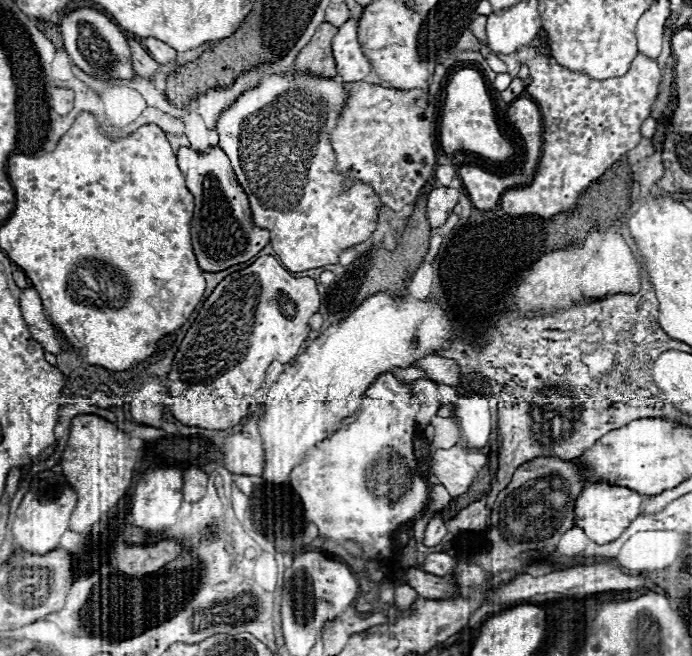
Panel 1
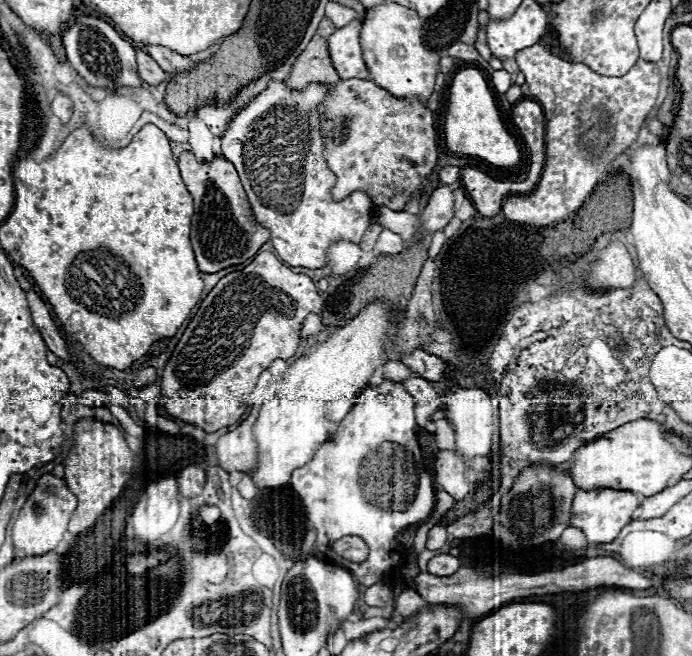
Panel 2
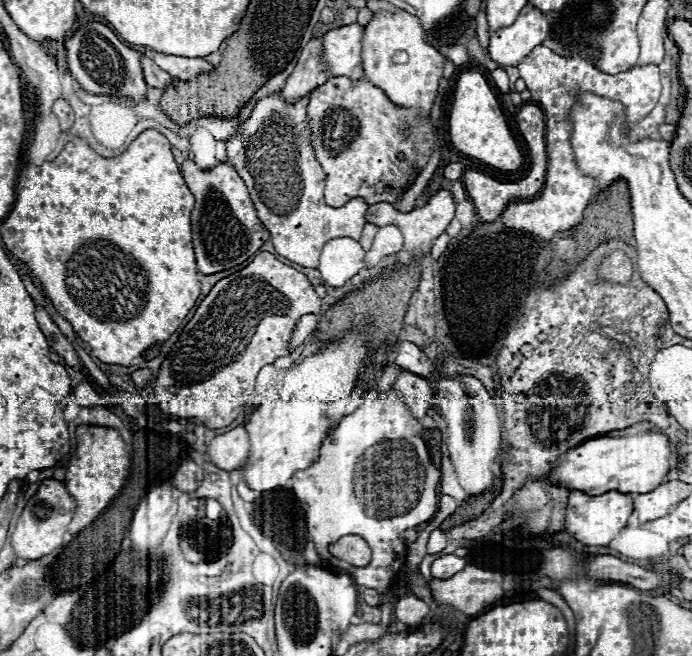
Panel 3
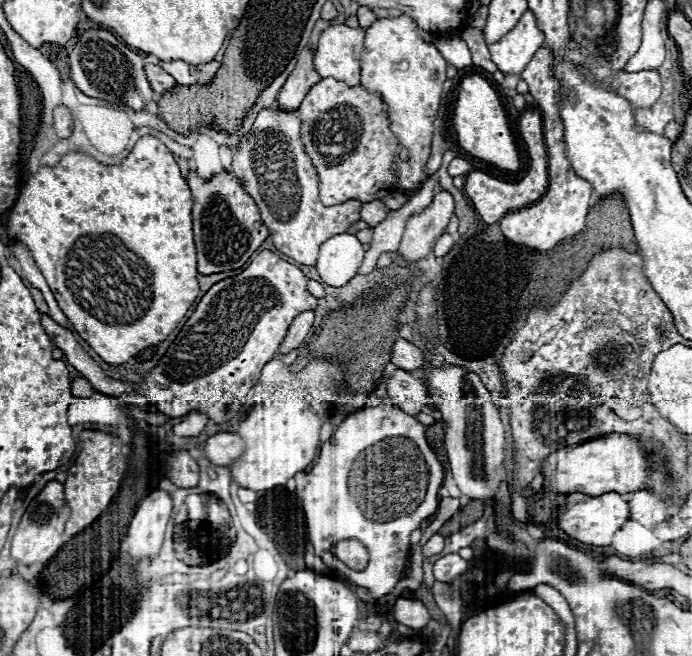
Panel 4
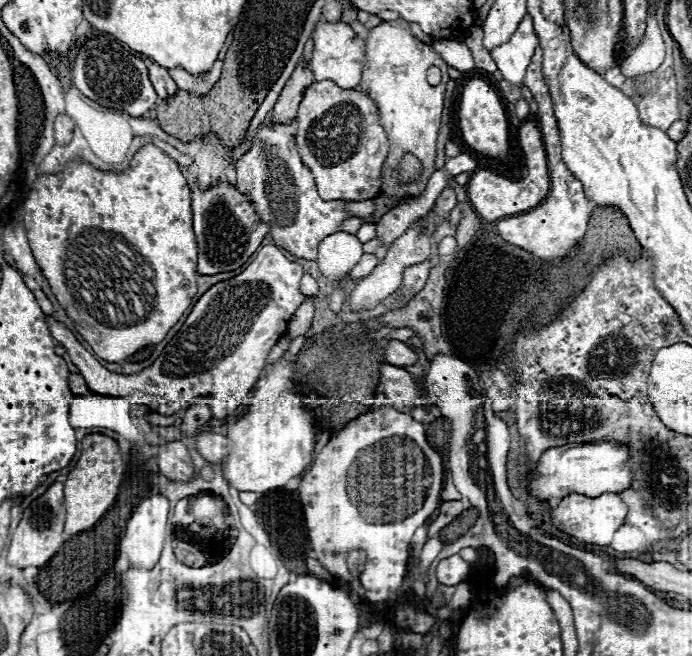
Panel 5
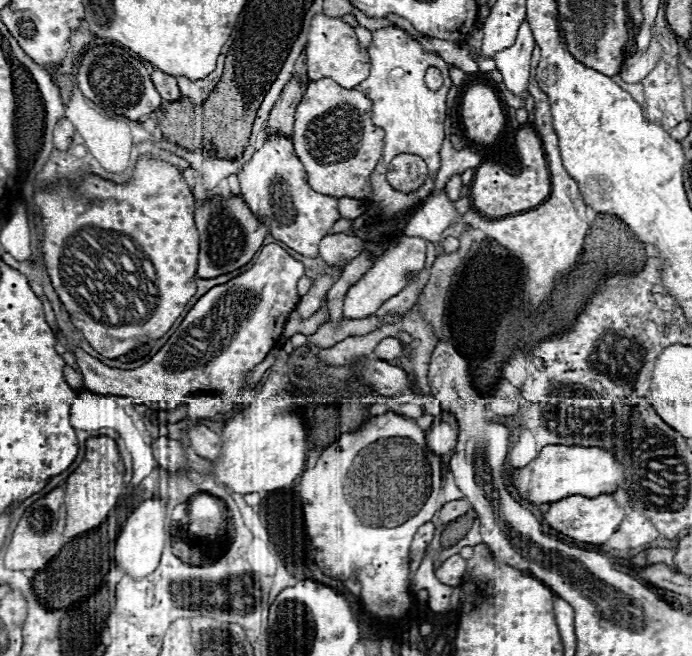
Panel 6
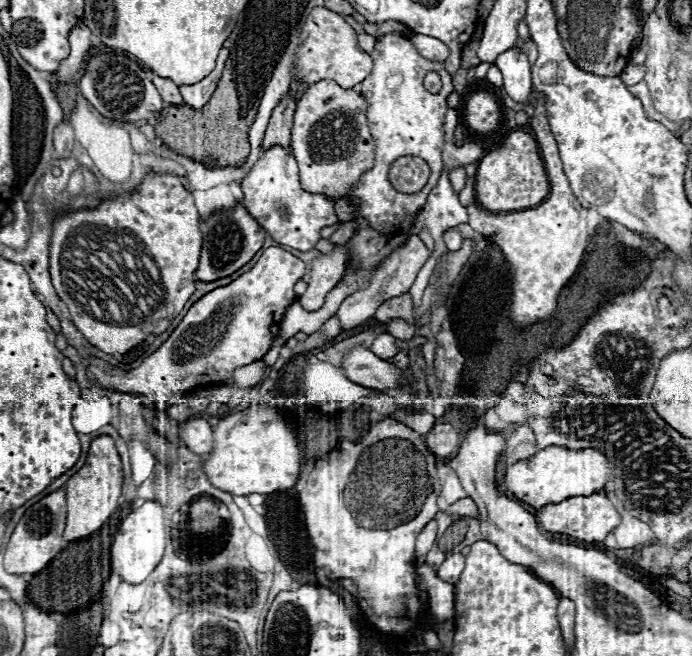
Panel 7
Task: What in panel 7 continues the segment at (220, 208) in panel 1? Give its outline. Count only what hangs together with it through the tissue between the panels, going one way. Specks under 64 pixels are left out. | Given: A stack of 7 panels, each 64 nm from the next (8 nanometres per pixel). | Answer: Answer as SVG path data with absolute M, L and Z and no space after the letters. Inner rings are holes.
M234 204L230 210L216 210L206 220L200 220L202 232L202 254L196 270L196 278L202 282L212 282L224 276L230 276L244 264L248 264L254 254L262 248L266 232L264 228L248 214L242 204Z

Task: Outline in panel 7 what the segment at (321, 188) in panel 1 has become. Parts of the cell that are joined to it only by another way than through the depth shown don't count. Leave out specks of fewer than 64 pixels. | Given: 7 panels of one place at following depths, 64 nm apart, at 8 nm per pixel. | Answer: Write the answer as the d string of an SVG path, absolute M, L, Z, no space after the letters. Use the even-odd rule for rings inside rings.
M272 146L260 154L256 164L248 170L242 180L244 206L258 220L258 224L280 244L292 246L300 252L316 248L316 242L322 238L320 230L338 222L334 212L334 200L302 190L300 170L290 148Z

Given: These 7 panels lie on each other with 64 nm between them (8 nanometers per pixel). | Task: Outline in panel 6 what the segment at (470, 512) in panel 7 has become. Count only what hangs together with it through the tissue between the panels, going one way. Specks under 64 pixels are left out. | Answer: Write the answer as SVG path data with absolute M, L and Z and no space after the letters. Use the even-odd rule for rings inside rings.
M466 500L448 502L448 504L444 504L442 510L440 510L440 520L438 520L438 524L448 524L448 522L452 522L454 518L466 514L468 510L470 510L470 504L468 504Z

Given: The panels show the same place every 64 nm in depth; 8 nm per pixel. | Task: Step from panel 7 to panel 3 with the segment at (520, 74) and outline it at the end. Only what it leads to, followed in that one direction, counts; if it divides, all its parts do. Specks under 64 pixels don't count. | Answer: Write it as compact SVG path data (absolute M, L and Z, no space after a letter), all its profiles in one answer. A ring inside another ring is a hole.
M528 2L520 10L514 24L490 32L488 50L492 60L498 62L500 68L518 66L530 50L534 50L548 38L550 22L550 16L546 16L538 8L532 8L532 4Z

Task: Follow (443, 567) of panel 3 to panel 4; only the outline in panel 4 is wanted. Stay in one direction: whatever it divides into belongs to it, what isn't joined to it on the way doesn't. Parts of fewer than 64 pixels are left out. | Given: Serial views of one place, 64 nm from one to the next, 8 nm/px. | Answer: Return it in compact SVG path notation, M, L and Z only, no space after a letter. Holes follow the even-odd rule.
M448 554L434 564L434 578L440 582L452 582L456 576L464 574L466 570L468 562L464 558L460 558L458 554Z

